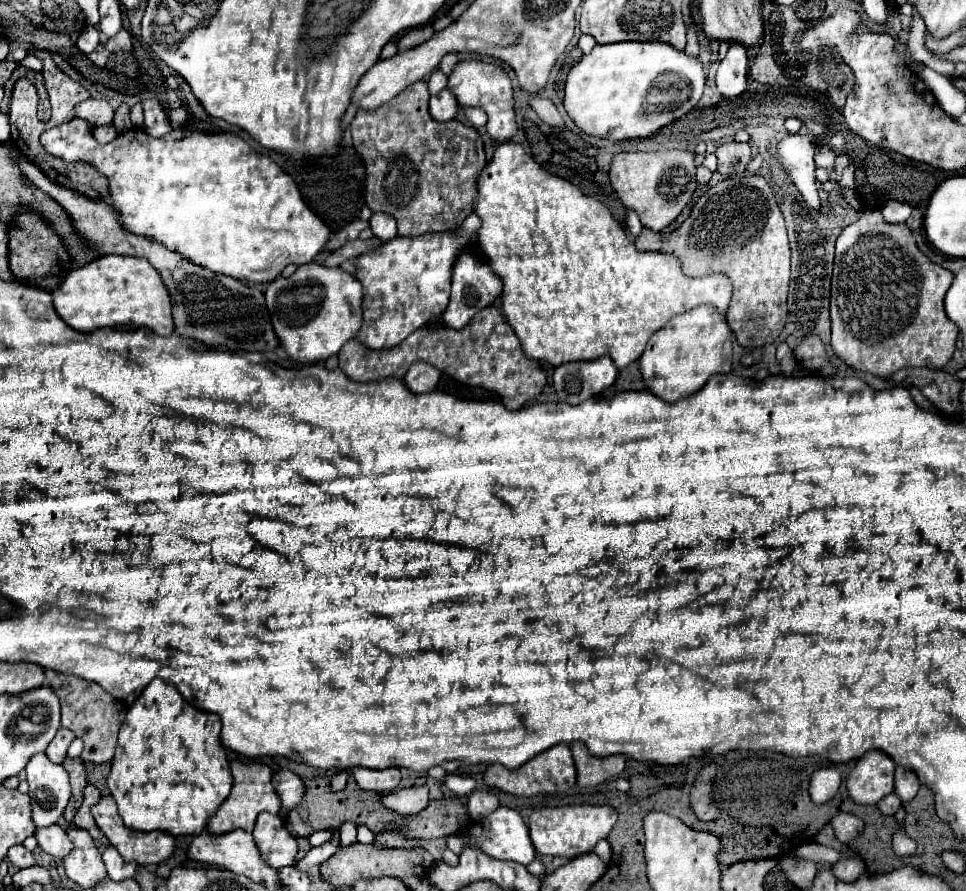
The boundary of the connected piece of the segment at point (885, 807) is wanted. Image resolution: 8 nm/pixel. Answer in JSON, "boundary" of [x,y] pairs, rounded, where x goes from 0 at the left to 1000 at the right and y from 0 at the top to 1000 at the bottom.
{"boundary":[[[921,890],[921,892],[917,892],[913,899],[909,899],[909,908],[911,908],[915,915],[925,915],[925,912],[932,908],[932,903],[934,903],[934,899],[932,899],[932,895],[930,895],[928,890]]]}

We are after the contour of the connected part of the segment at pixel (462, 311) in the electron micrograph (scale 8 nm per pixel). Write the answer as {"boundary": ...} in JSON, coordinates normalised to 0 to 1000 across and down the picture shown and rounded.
{"boundary":[[[478,284],[472,295],[470,295],[470,309],[468,309],[468,331],[466,331],[466,340],[458,354],[460,365],[466,365],[470,369],[480,369],[495,349],[499,349],[501,345],[507,345],[520,329],[520,315],[518,311],[513,311],[511,306],[507,306],[509,302],[501,295],[499,288],[489,286],[489,284]]]}

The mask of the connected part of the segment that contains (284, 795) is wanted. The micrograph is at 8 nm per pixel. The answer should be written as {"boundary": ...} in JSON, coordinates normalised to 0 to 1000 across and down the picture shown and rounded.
{"boundary":[[[290,863],[288,868],[284,868],[282,879],[284,879],[286,890],[292,897],[292,910],[290,910],[290,915],[294,917],[315,895],[315,879],[300,863]]]}

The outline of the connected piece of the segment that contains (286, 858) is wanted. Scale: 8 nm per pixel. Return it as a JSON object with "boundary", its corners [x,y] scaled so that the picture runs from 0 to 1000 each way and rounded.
{"boundary":[[[269,912],[261,937],[271,962],[280,969],[280,973],[284,971],[284,975],[292,975],[302,973],[306,969],[308,946],[296,930],[292,917],[282,912]]]}

